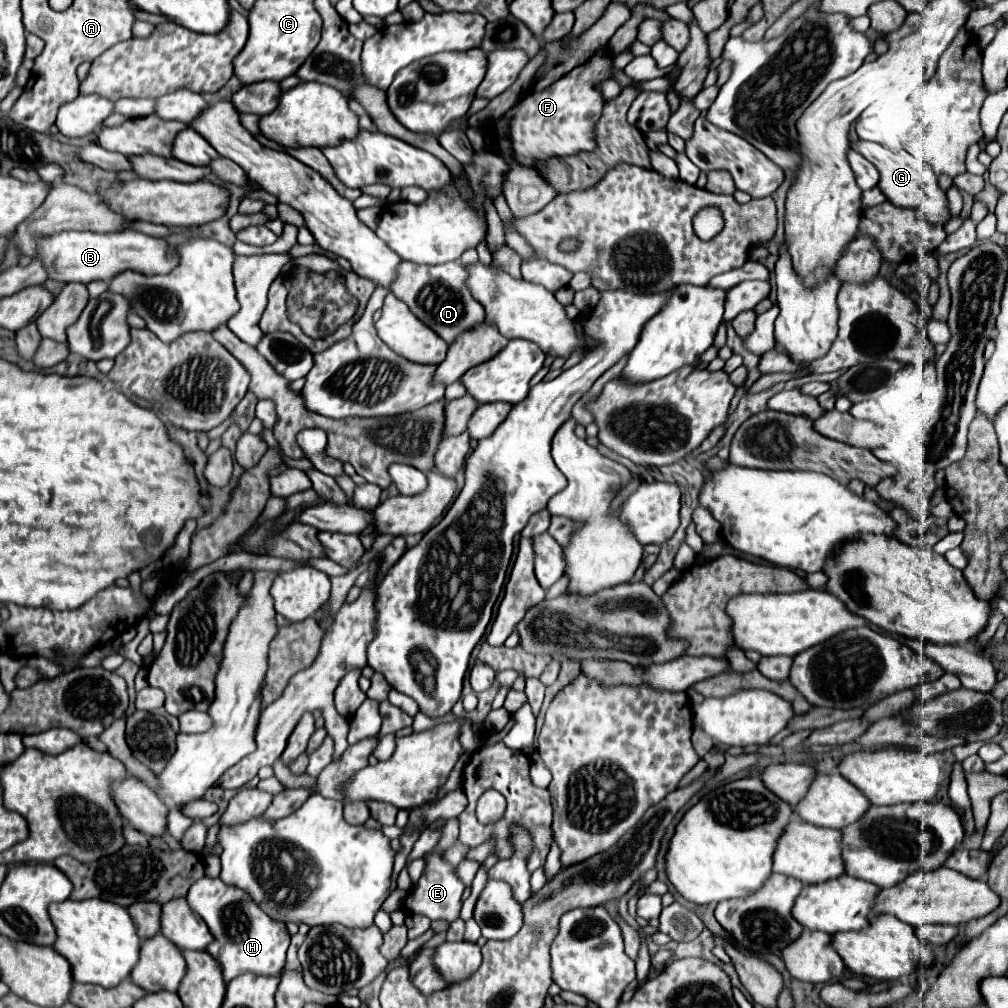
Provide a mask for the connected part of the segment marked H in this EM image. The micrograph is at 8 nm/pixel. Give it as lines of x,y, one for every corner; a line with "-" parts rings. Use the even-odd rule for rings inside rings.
204,876
196,884
192,884
186,898
190,908
202,916
216,938
216,942
208,946
208,952
220,962
226,982
244,972
278,974
284,970
286,950
290,946
288,928
284,922
266,916
266,912
260,910
260,906
248,896
248,892
224,884
220,878

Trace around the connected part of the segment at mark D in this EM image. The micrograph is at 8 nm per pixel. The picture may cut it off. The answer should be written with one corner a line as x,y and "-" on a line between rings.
402,262
398,268
398,278
392,284
392,292
412,310
418,320
432,328
442,340
452,344
460,334
476,328
484,322
484,308
472,298
464,284
466,272
458,262
448,262
440,266
420,266
414,262

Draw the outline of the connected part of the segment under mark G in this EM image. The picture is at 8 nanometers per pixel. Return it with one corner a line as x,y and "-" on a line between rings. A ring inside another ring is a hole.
858,140
858,142
852,142
852,148
858,150
864,158
872,160
872,164
876,164
878,172
880,172
880,182
878,182
878,188
884,192
884,196
900,206
900,208
918,208
922,210
924,218
930,222
930,224
936,224
936,226
944,226
952,214
950,214
950,202
948,202
948,196
946,192
940,188
938,180
936,180
936,174
932,172
932,168
928,168
928,162
922,162
922,160
916,160
912,154
908,154
906,150
900,150
900,152
894,152
882,144
876,144
876,142
864,142
864,140

